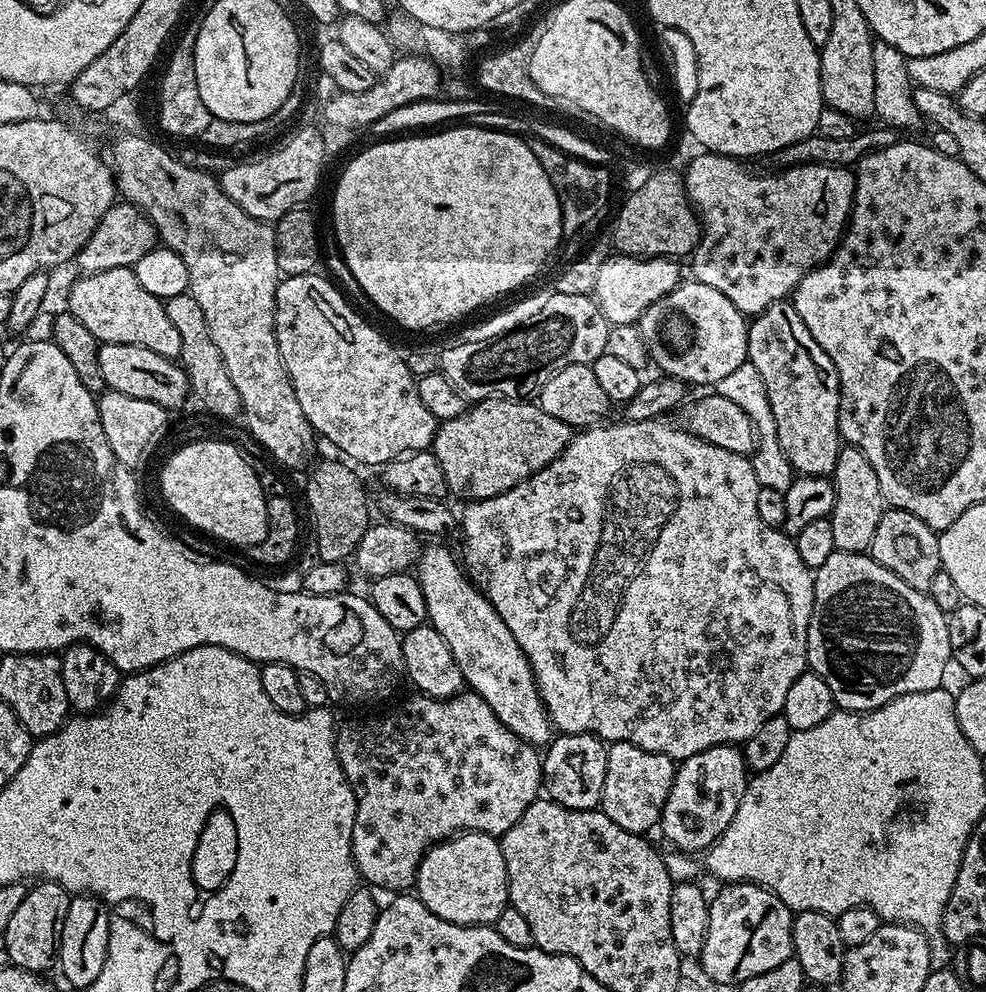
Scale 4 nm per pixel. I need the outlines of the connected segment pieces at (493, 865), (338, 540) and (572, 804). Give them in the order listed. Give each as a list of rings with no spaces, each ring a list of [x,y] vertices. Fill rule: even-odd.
[[[462,832],[432,845],[420,859],[416,871],[415,895],[446,922],[495,925],[498,914],[509,907],[508,875],[497,837],[481,832]]]
[[[324,460],[318,464],[311,469],[313,472],[308,476],[304,496],[308,499],[308,512],[312,515],[312,528],[316,531],[316,552],[320,555],[317,557],[323,563],[338,564],[355,553],[362,542],[362,534],[366,534],[370,526],[368,492],[356,477],[355,467],[339,464],[336,460]]]
[[[566,732],[557,735],[546,751],[542,756],[542,788],[547,799],[570,810],[595,809],[602,798],[602,782],[606,782],[608,744],[590,732]]]

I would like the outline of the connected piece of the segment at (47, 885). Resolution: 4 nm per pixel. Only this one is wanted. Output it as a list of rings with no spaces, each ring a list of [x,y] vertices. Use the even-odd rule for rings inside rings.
[[[43,881],[33,885],[22,900],[4,933],[2,940],[13,967],[26,969],[37,974],[47,973],[57,965],[63,922],[67,916],[71,893],[61,884]]]

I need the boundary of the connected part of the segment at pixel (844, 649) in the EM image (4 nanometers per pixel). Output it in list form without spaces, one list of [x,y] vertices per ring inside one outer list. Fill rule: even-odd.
[[[832,552],[830,558],[826,558],[826,562],[822,562],[822,566],[815,569],[814,575],[816,577],[814,606],[808,627],[808,668],[818,673],[822,682],[826,682],[826,686],[830,686],[830,694],[834,698],[837,709],[845,712],[869,712],[882,707],[886,702],[890,702],[902,694],[934,690],[945,683],[944,671],[947,670],[948,664],[950,666],[950,661],[953,659],[950,630],[948,629],[949,617],[942,610],[938,610],[938,606],[928,597],[927,592],[919,592],[906,586],[906,582],[902,582],[902,578],[898,578],[893,572],[886,570],[886,566],[882,566],[878,561],[872,559],[871,555],[863,552]]]

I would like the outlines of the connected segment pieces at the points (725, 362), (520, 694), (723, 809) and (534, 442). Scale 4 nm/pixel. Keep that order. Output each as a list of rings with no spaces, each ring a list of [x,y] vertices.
[[[695,278],[689,279],[689,284],[688,281],[681,282],[673,292],[658,298],[658,302],[654,302],[654,306],[646,309],[638,321],[651,363],[657,364],[663,375],[678,378],[689,386],[695,384],[714,386],[722,382],[726,374],[738,370],[738,366],[742,366],[747,361],[748,326],[749,321],[744,313],[736,309],[734,302],[730,302],[726,294],[718,294],[714,286],[699,284]]]
[[[440,542],[429,544],[432,545],[421,551],[418,561],[418,579],[428,611],[427,623],[446,638],[446,646],[450,646],[458,670],[462,670],[465,685],[490,702],[490,710],[498,714],[501,722],[527,744],[547,745],[554,736],[552,721],[548,719],[530,662],[518,642],[514,642],[510,626],[502,622],[487,595],[468,581],[455,554],[443,548]]]
[[[719,744],[679,761],[666,806],[660,815],[659,831],[664,831],[673,849],[689,854],[703,853],[716,843],[726,826],[730,826],[742,802],[742,794],[748,789],[749,779],[743,751],[734,744]]]
[[[527,399],[518,400],[478,400],[465,410],[458,418],[443,421],[436,429],[436,437],[432,439],[430,451],[438,458],[438,466],[442,466],[442,474],[446,478],[446,486],[451,495],[456,495],[460,502],[485,500],[494,498],[530,478],[538,470],[550,466],[562,450],[572,440],[574,429],[562,418],[554,418],[542,410],[539,403]]]

